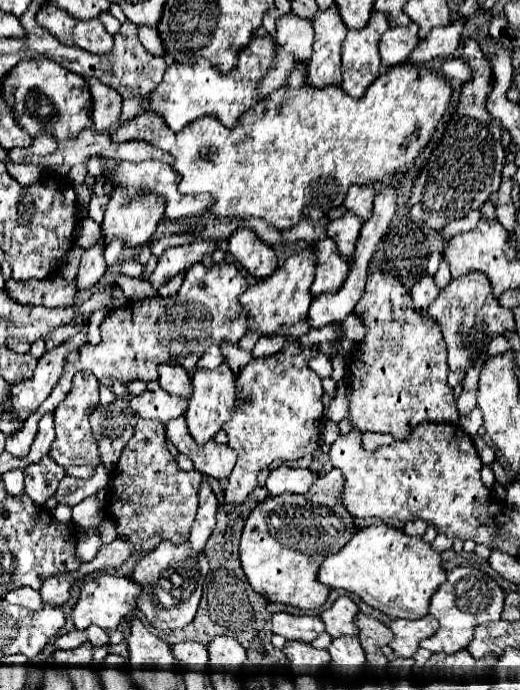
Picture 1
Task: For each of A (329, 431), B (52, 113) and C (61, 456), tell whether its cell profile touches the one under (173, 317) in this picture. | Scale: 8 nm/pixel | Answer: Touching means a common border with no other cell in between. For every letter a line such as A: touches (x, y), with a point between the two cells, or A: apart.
A: apart
B: apart
C: touches (88, 374)

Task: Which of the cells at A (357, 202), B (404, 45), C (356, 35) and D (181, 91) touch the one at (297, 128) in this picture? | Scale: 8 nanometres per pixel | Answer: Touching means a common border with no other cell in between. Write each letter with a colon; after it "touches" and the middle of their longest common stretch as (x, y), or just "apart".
A: touches (356, 184)
B: touches (394, 65)
C: touches (365, 90)
D: touches (167, 124)

